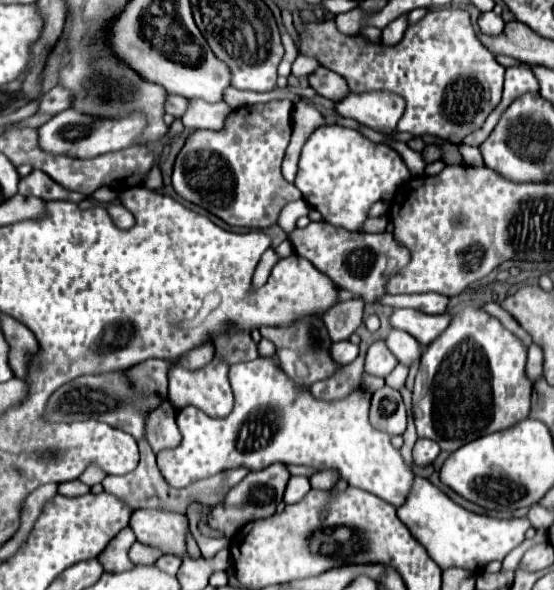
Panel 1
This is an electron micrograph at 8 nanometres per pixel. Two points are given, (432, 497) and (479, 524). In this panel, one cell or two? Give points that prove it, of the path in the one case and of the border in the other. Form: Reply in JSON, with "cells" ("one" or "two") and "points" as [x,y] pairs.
{"cells":"one","points":[[461,534],[467,530]]}

